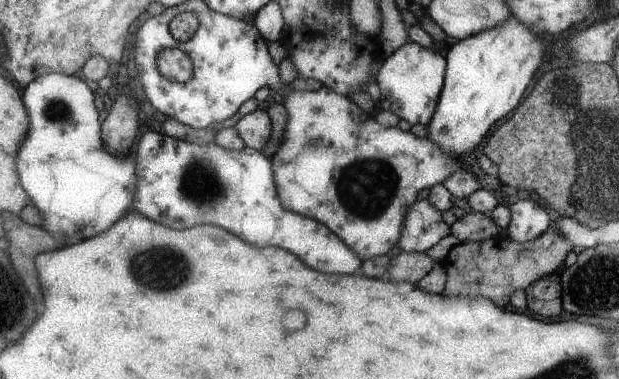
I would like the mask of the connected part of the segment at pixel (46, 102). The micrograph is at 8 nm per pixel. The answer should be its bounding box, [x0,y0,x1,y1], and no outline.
[17,73,137,242]

